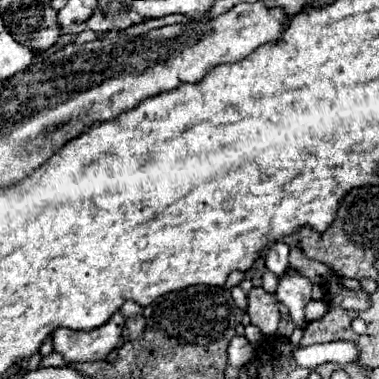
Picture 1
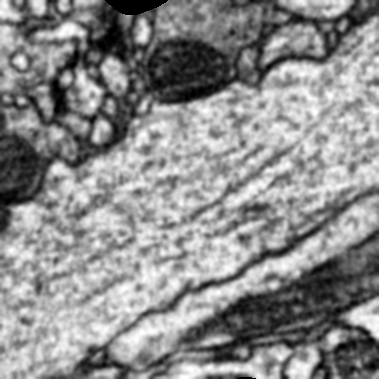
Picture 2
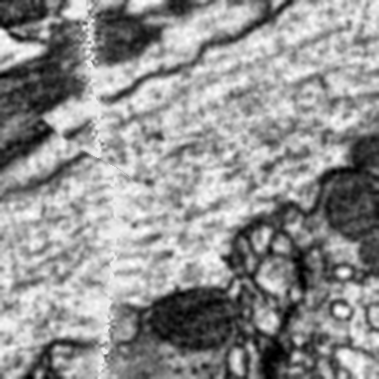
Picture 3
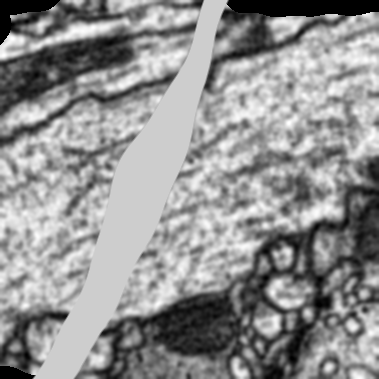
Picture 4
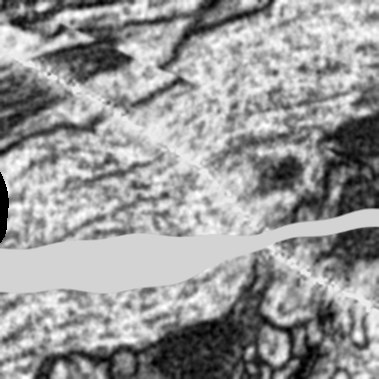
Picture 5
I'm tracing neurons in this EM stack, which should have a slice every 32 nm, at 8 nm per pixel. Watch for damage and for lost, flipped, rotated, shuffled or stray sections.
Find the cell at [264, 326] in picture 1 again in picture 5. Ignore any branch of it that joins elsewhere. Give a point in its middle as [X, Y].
[274, 347]

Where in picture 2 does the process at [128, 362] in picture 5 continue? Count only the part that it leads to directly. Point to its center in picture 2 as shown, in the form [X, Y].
[247, 58]

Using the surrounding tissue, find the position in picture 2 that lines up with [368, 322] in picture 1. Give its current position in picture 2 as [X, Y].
[9, 64]

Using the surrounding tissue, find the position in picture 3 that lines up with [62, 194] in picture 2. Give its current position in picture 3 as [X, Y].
[301, 179]

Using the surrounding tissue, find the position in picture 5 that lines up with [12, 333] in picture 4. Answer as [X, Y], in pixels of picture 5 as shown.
[40, 372]

